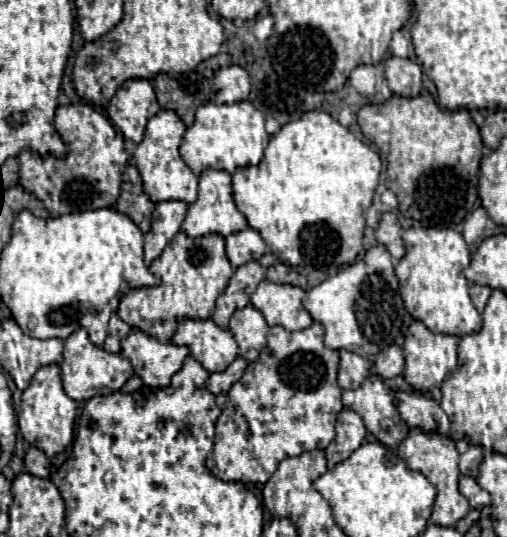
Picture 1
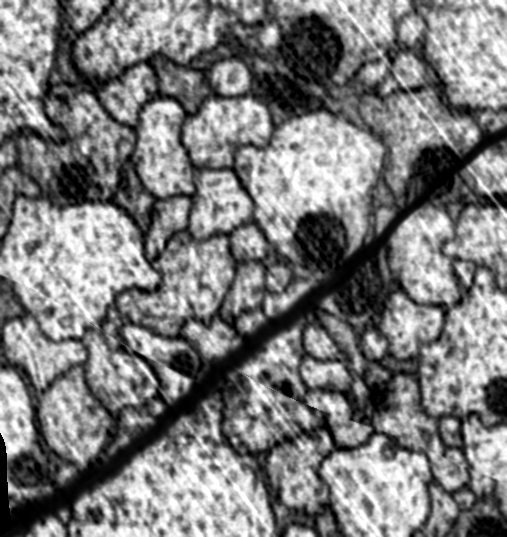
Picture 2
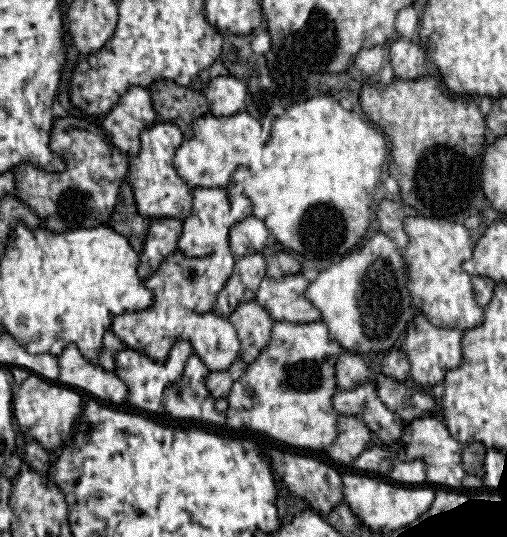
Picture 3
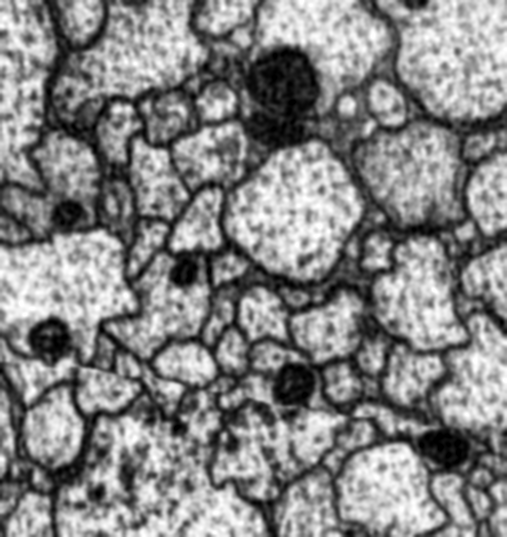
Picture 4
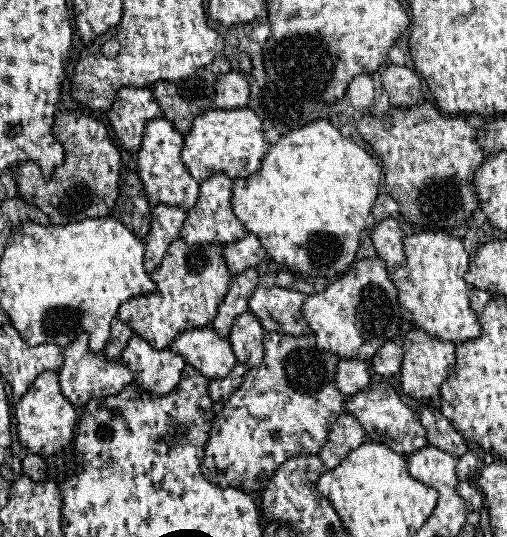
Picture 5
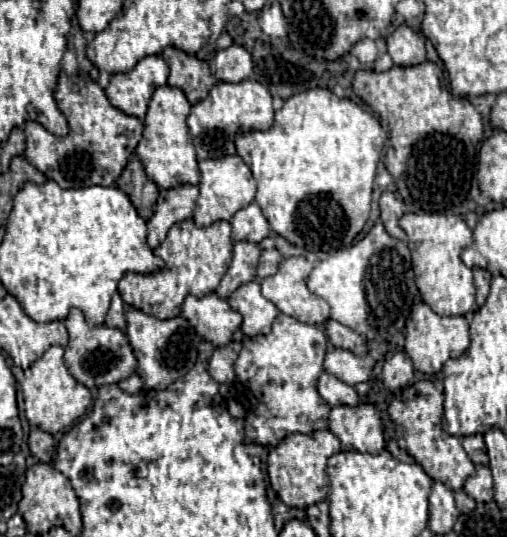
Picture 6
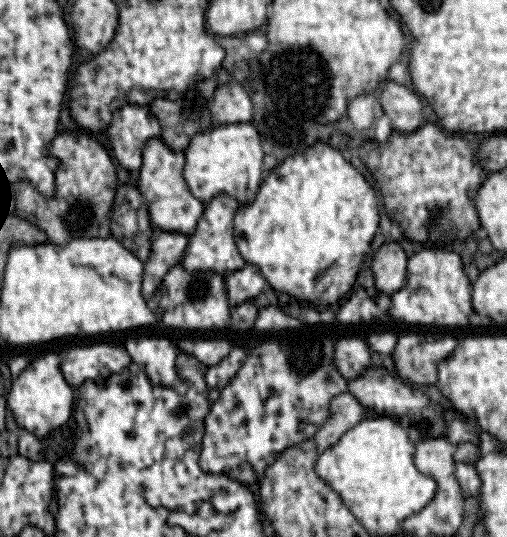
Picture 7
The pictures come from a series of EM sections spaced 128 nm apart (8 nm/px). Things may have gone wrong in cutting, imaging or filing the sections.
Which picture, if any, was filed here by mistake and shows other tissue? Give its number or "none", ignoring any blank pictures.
none

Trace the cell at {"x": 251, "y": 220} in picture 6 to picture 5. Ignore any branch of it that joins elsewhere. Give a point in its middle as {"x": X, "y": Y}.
{"x": 239, "y": 256}

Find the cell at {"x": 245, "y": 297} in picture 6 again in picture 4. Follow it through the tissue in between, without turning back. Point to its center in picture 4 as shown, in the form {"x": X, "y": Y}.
{"x": 232, "y": 354}

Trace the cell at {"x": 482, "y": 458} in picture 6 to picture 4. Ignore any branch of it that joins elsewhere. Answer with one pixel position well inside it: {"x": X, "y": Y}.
{"x": 481, "y": 477}

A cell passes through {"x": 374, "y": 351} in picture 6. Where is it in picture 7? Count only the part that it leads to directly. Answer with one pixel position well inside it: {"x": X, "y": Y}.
{"x": 353, "y": 358}

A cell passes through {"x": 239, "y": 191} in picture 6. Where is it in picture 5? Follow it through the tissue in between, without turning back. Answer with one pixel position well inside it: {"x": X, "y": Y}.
{"x": 212, "y": 222}

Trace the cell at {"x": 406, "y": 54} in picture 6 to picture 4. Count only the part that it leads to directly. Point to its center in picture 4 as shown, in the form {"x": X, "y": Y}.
{"x": 384, "y": 101}

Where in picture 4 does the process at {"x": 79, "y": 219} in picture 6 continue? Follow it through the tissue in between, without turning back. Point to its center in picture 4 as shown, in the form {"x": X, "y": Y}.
{"x": 51, "y": 296}

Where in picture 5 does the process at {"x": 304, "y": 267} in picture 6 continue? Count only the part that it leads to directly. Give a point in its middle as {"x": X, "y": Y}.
{"x": 278, "y": 309}

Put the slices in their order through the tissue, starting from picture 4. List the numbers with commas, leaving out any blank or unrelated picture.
4, 7, 5, 1, 3, 2, 6

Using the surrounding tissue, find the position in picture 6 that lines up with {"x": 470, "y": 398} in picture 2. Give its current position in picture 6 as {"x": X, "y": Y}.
{"x": 493, "y": 418}

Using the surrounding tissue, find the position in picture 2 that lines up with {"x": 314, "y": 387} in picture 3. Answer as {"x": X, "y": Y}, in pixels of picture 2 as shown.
{"x": 287, "y": 356}

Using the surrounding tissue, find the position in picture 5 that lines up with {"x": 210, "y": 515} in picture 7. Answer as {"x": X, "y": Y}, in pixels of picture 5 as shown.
{"x": 211, "y": 522}

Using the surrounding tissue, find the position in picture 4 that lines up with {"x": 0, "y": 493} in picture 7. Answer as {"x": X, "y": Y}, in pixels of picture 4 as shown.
{"x": 14, "y": 517}

